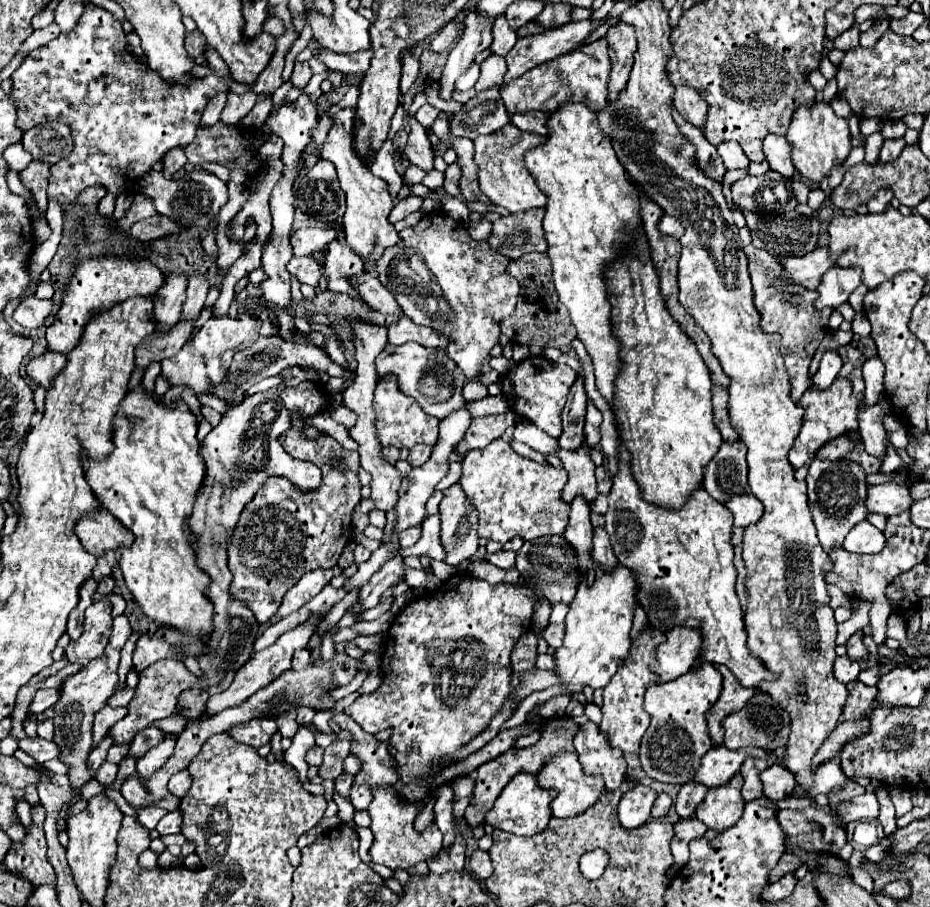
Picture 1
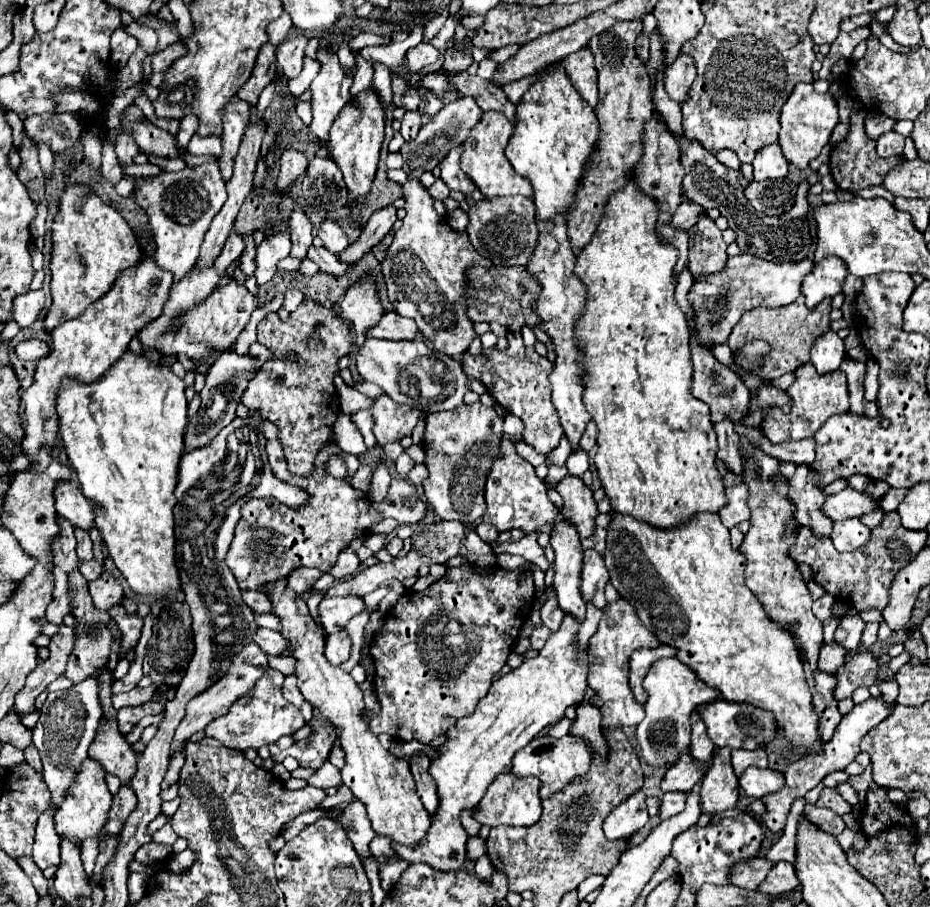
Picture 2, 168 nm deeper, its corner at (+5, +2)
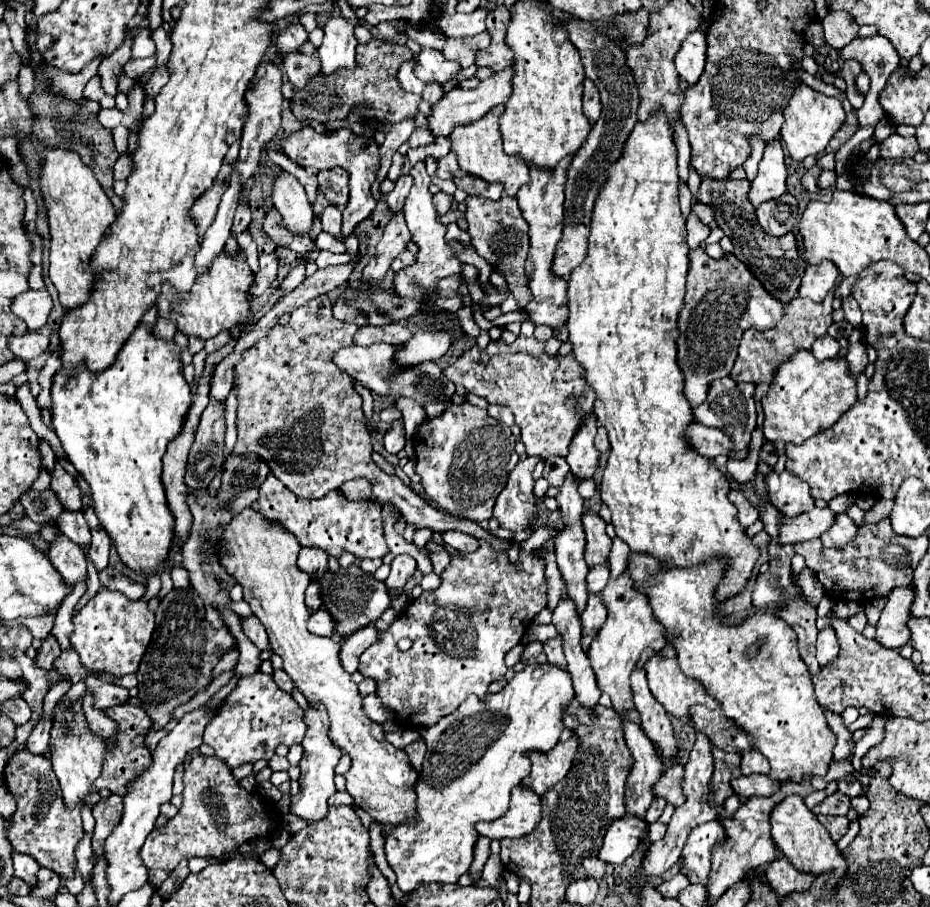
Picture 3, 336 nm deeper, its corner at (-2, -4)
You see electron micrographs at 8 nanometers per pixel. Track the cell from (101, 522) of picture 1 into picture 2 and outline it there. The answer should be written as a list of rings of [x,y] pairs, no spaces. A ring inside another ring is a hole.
[[[60,481],[54,489],[54,497],[54,507],[60,517],[64,517],[74,527],[80,527],[84,531],[90,531],[94,527],[98,507],[94,505],[94,501],[84,497],[80,487],[76,487],[72,481]]]

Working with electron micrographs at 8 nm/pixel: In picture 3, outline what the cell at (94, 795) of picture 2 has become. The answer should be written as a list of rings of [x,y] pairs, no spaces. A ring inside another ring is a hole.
[[[77,697],[73,701],[65,701],[61,699],[55,709],[53,709],[53,727],[51,727],[51,741],[49,741],[49,755],[51,755],[51,763],[53,763],[53,773],[57,775],[59,783],[61,783],[61,791],[63,791],[63,799],[65,805],[71,809],[73,805],[89,805],[93,807],[101,797],[99,793],[91,787],[93,781],[101,775],[101,761],[105,757],[105,743],[101,743],[101,739],[97,739],[97,735],[93,735],[93,731],[89,731],[89,723],[83,717],[83,697]],[[71,709],[73,717],[67,719],[65,711]]]

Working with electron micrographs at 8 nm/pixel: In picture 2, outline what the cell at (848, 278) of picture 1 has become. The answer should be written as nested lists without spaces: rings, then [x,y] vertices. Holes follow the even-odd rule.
[[[826,257],[826,259],[818,261],[814,265],[812,273],[808,273],[804,277],[804,283],[802,283],[806,307],[818,305],[826,297],[840,295],[846,275],[848,275],[848,269],[846,269],[846,263],[842,259]]]

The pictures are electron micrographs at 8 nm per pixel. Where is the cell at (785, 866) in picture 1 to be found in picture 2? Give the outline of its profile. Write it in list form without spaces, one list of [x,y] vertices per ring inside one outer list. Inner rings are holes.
[[[756,857],[748,863],[742,863],[742,865],[736,865],[734,867],[734,875],[730,877],[730,883],[732,885],[738,885],[742,889],[748,889],[748,891],[754,891],[758,889],[758,885],[766,879],[766,873],[774,867],[772,861],[764,859],[764,857]]]

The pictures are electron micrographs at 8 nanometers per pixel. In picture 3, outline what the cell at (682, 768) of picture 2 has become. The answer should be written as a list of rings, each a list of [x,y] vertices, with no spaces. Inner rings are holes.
[[[671,765],[661,779],[657,781],[657,785],[653,785],[653,795],[655,797],[663,797],[667,803],[679,807],[683,803],[683,789],[681,789],[681,781],[683,781],[683,765]]]

